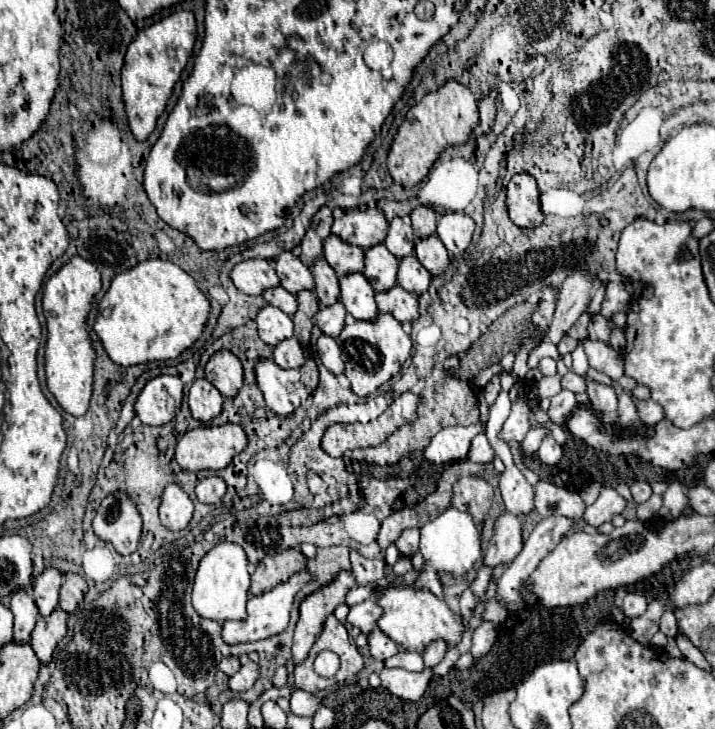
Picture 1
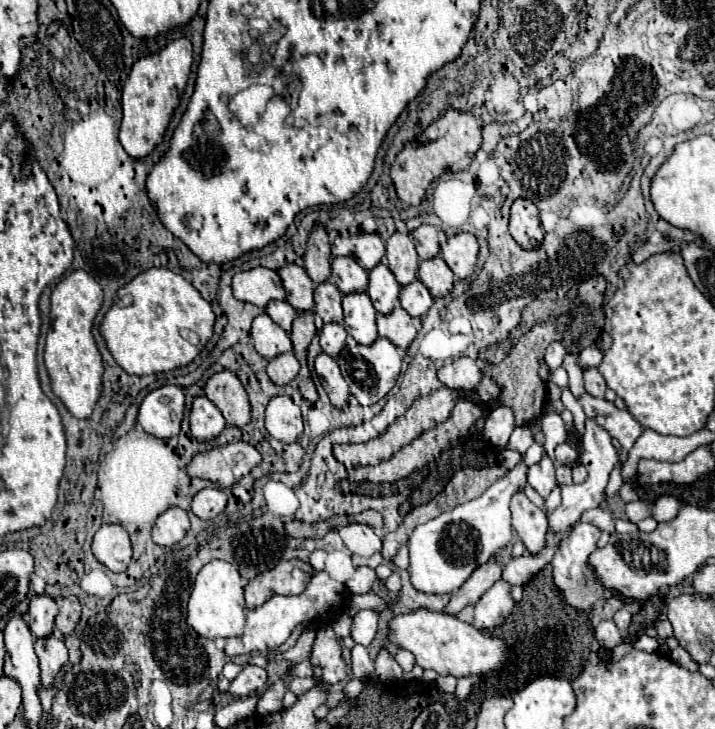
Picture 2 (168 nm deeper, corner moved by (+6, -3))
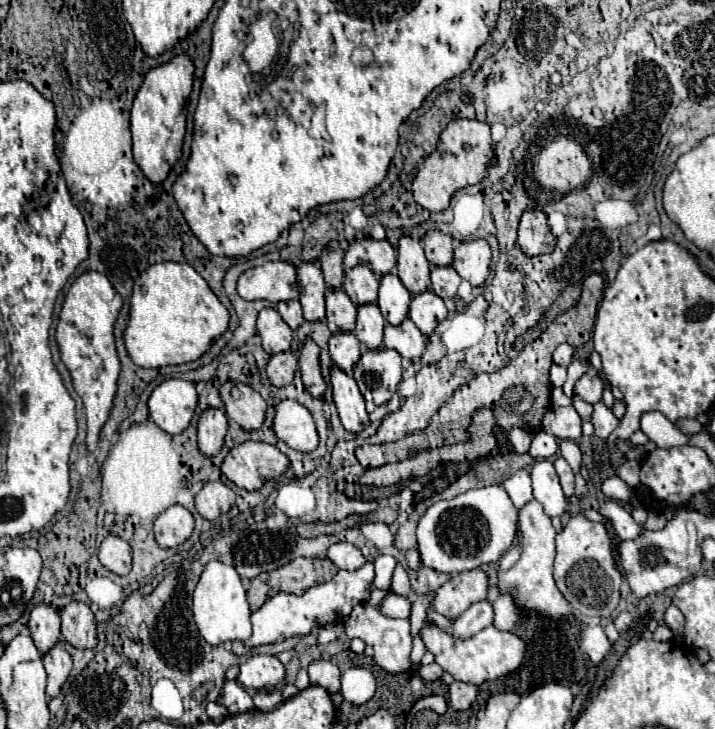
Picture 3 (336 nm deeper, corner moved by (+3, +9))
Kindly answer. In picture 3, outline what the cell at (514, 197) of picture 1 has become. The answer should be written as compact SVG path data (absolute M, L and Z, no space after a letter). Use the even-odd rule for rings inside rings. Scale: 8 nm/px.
M527 210L519 222L517 244L527 256L545 254L555 248L555 236L547 224L547 216L541 210Z

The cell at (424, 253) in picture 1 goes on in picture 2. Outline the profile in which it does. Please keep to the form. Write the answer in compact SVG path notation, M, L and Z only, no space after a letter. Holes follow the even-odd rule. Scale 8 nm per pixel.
M440 256L422 260L418 278L434 298L448 296L452 290L452 284L454 284L454 274L452 274L452 270L448 270L448 266L444 266L444 260Z

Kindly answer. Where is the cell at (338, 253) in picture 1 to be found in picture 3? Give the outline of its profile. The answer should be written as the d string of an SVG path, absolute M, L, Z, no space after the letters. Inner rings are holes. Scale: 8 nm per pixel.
M357 264L345 272L343 290L349 294L349 298L355 302L355 306L375 302L377 288L379 288L379 276L369 266Z

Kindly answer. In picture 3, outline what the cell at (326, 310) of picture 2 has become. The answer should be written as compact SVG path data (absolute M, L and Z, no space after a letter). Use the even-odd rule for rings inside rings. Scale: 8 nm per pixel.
M327 290L325 294L327 302L327 320L331 326L337 326L337 330L353 330L357 308L351 302L351 298L343 290Z

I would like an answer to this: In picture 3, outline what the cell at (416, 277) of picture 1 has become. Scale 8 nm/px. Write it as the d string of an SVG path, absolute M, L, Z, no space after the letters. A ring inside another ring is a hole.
M425 290L421 294L415 294L409 304L409 318L417 324L417 328L429 336L433 328L447 316L445 302L433 292Z

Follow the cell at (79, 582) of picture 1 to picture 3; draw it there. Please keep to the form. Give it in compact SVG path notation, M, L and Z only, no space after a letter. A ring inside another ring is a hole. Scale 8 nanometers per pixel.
M71 600L65 608L59 610L61 616L61 634L75 648L95 648L95 616L85 602Z

